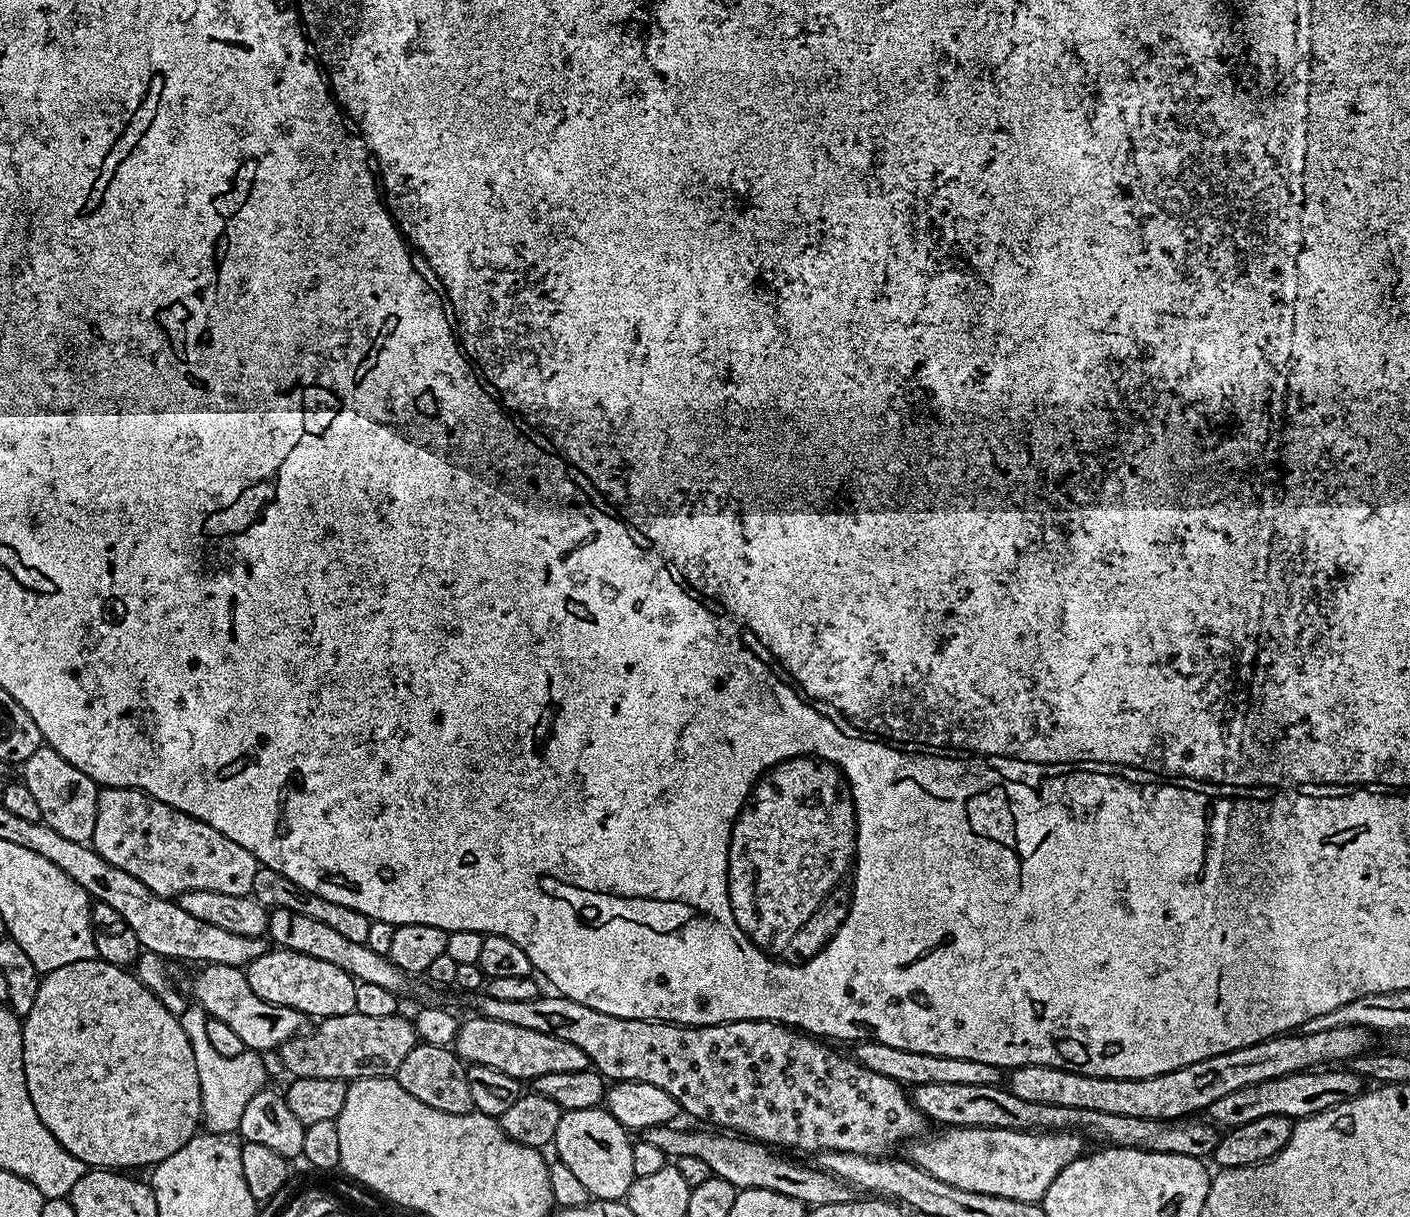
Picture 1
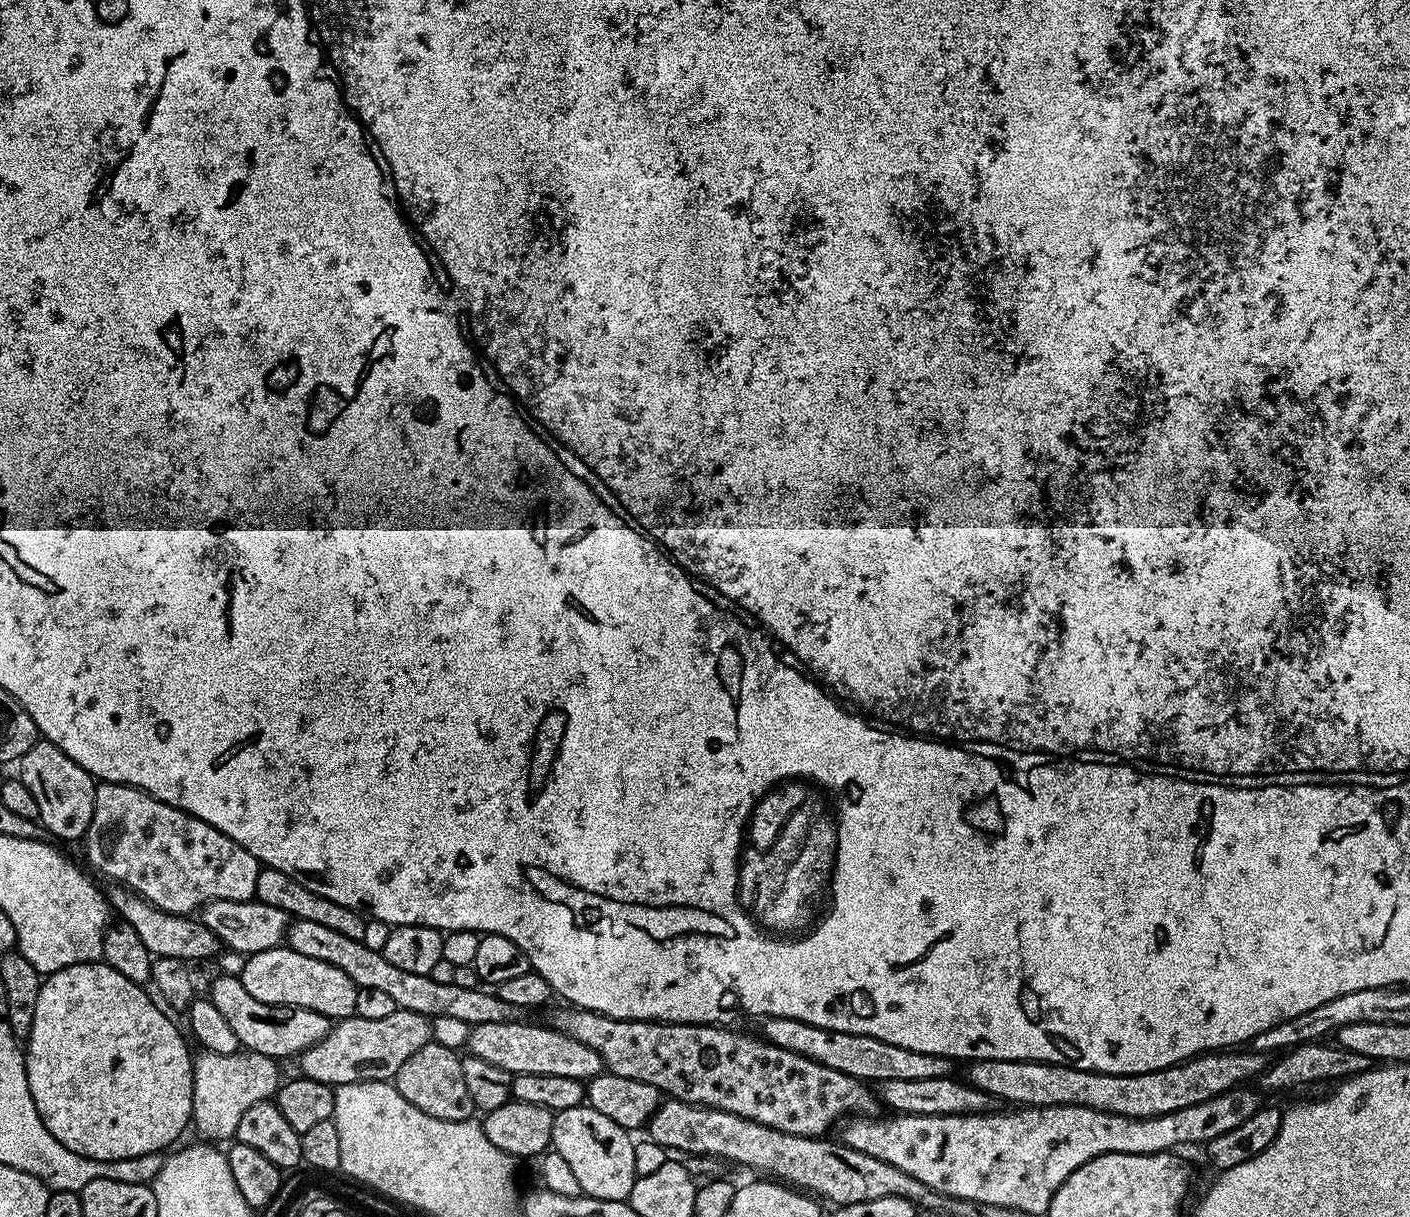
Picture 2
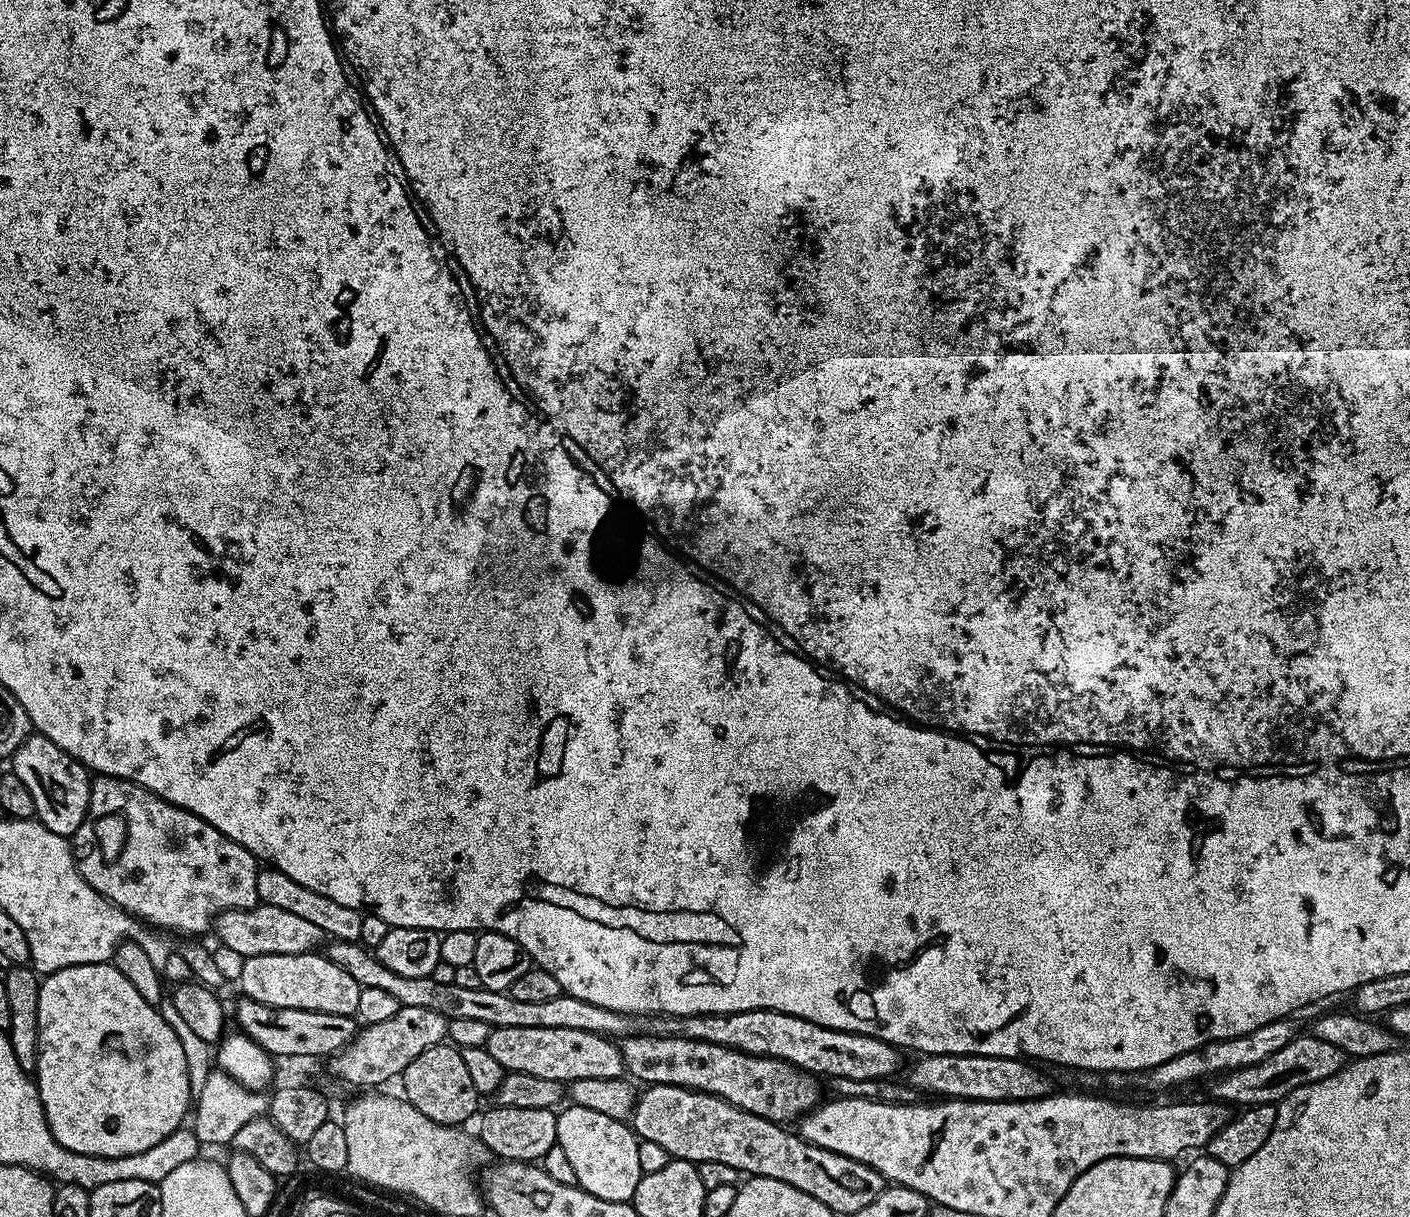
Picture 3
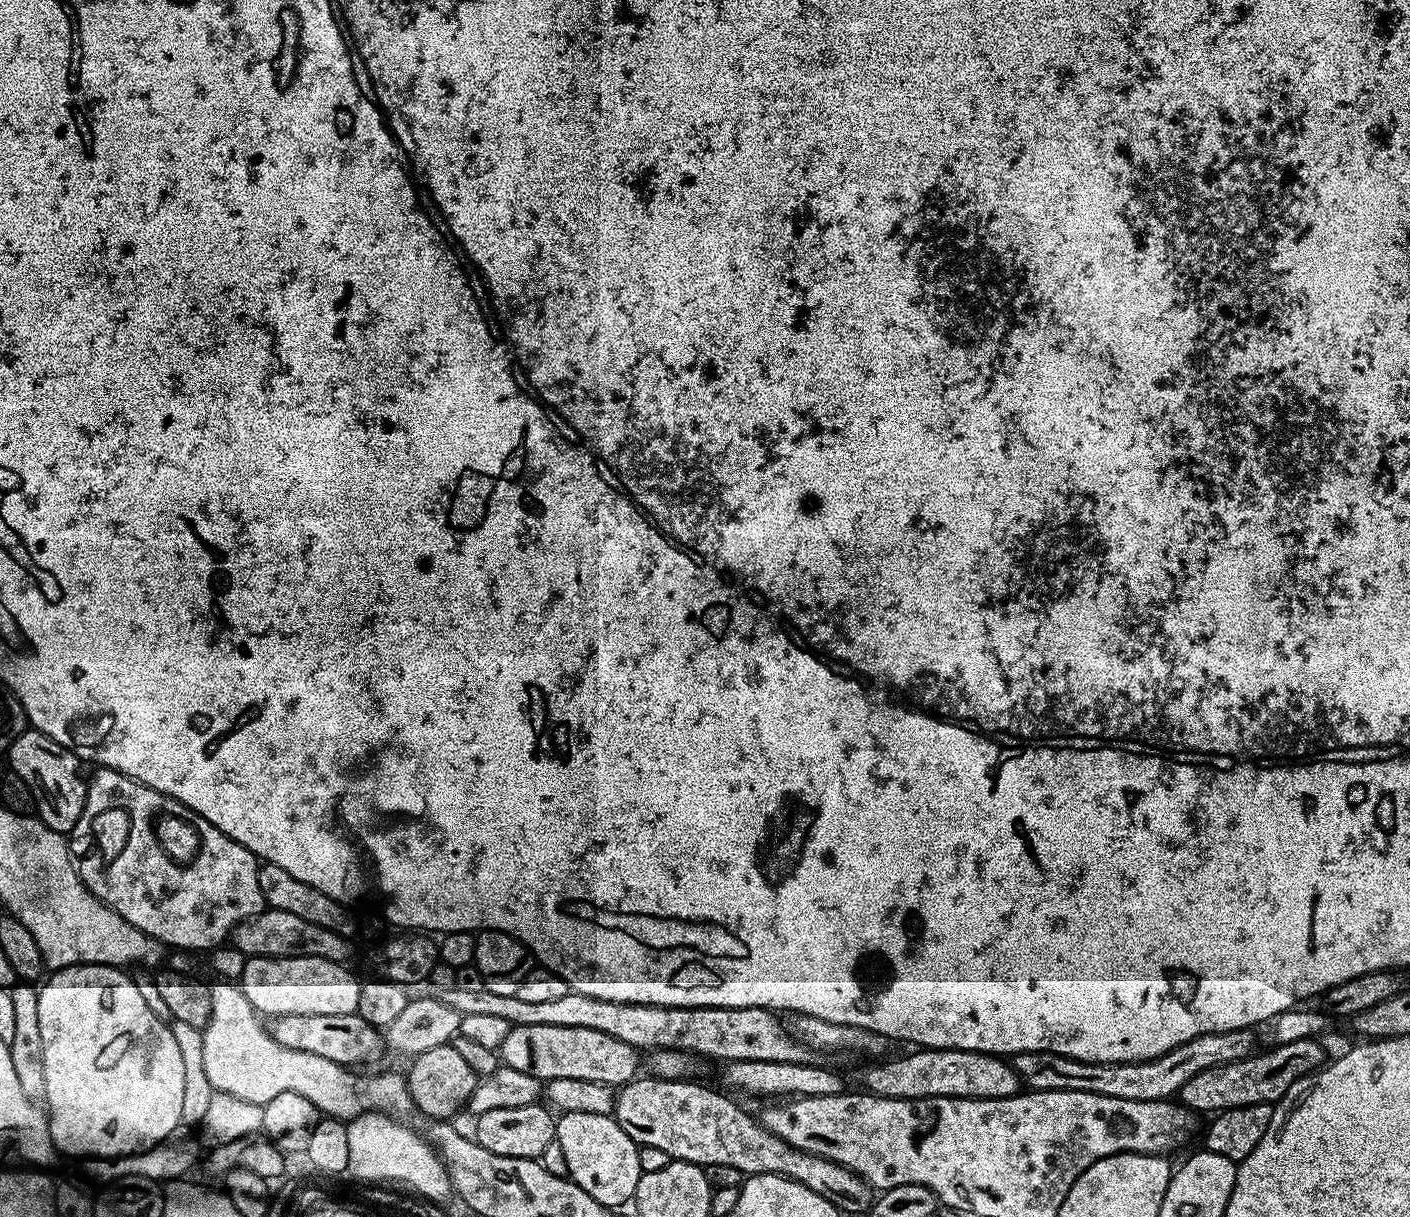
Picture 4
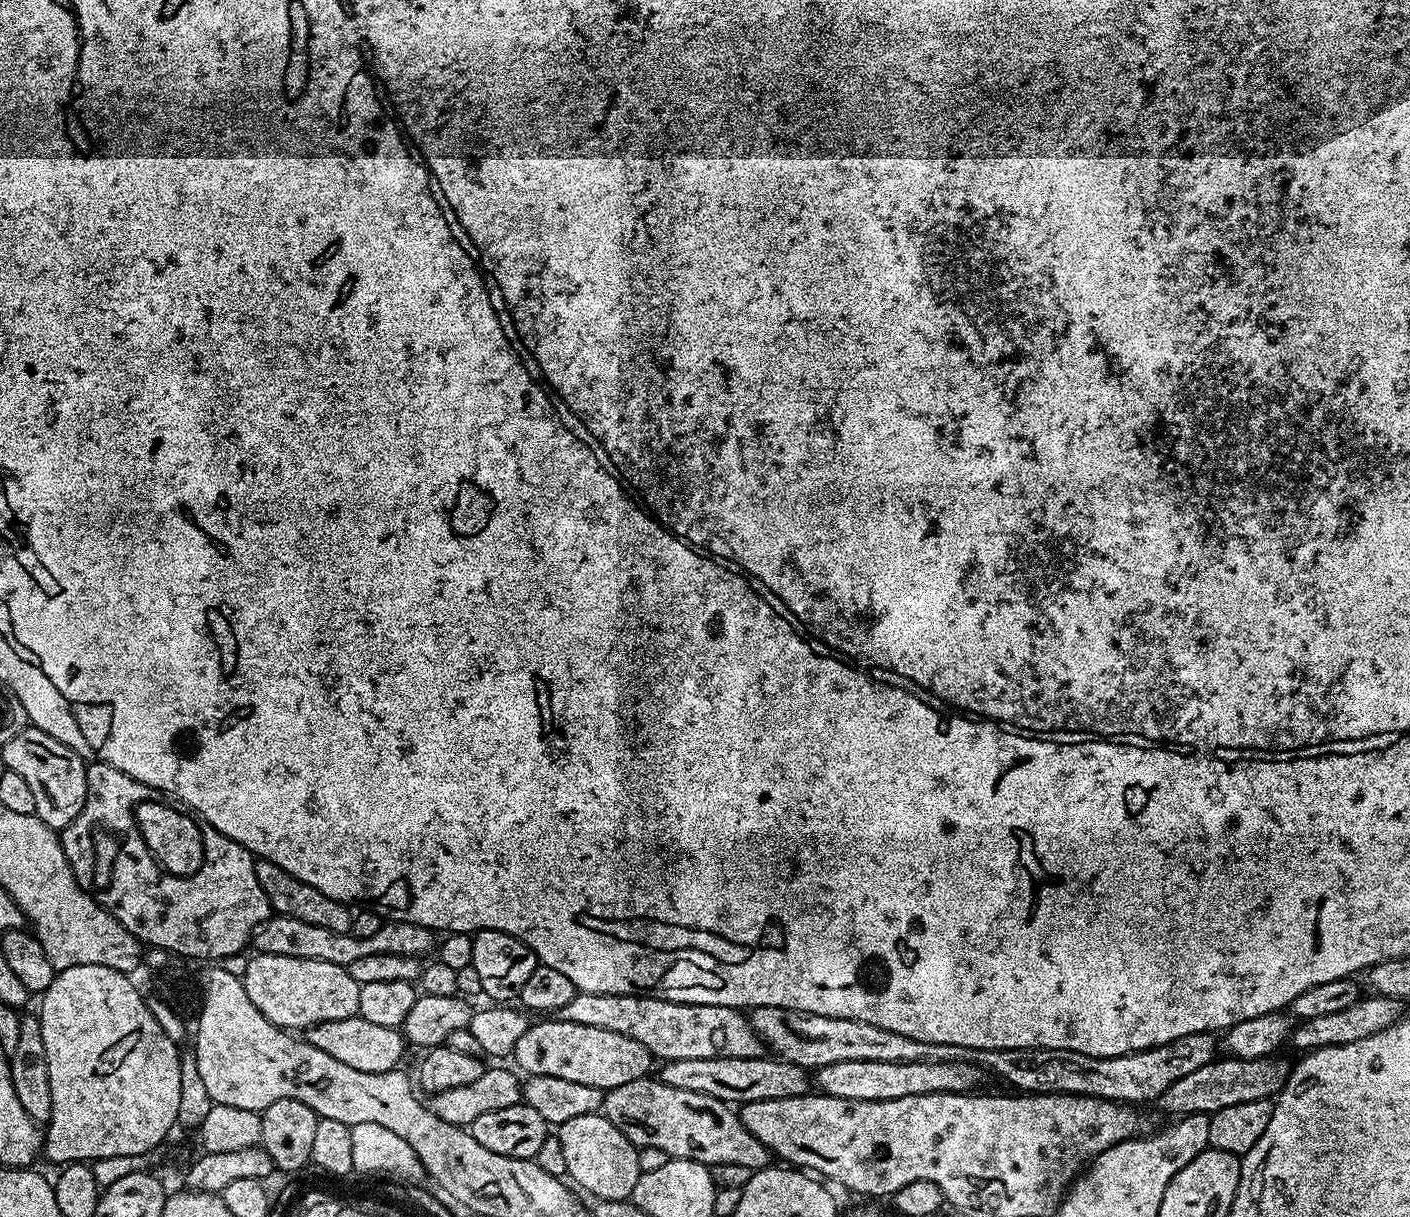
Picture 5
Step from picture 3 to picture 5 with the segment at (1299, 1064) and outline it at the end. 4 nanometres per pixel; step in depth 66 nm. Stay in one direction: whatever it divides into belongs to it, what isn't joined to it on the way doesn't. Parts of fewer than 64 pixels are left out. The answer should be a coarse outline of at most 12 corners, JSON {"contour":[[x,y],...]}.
{"contour":[[1284,1054],[1233,1056],[1178,1078],[1154,1108],[1209,1117],[1272,1100],[1293,1067]]}

